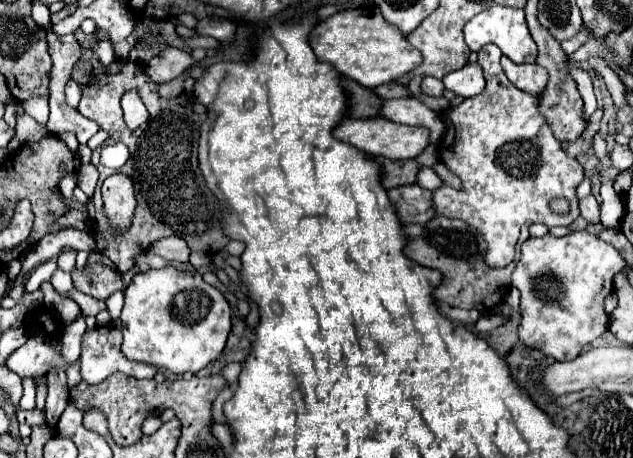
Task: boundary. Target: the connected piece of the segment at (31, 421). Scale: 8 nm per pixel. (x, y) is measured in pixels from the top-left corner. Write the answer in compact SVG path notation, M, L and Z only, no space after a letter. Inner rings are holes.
M32 408L32 410L18 410L16 418L20 424L28 424L28 426L42 426L46 422L46 414L44 410Z

